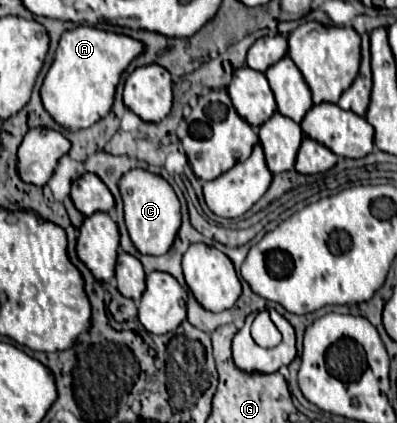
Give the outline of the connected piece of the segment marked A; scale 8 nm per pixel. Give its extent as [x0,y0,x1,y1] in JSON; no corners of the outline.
[41,25,145,131]

